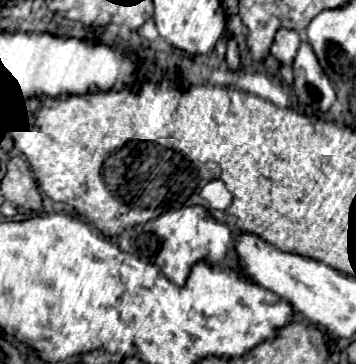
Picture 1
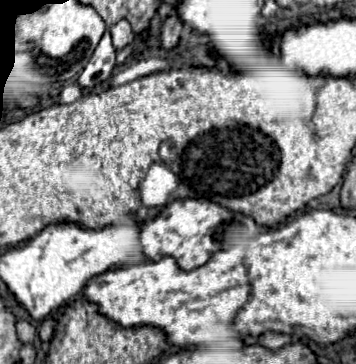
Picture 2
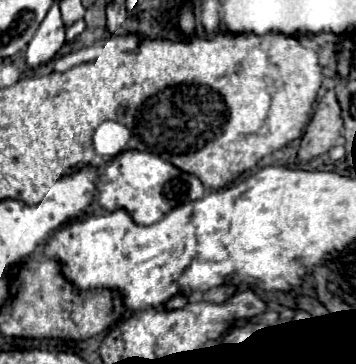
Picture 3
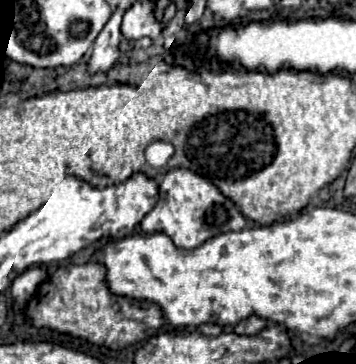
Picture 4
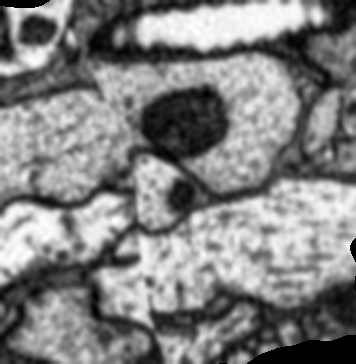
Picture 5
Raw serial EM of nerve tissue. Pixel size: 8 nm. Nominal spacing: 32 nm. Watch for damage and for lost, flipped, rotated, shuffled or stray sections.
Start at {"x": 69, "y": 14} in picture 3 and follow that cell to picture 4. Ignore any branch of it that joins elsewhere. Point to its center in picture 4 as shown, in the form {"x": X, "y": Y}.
{"x": 141, "y": 20}

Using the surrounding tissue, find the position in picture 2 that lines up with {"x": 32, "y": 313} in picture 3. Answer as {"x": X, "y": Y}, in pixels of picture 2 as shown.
{"x": 79, "y": 345}

